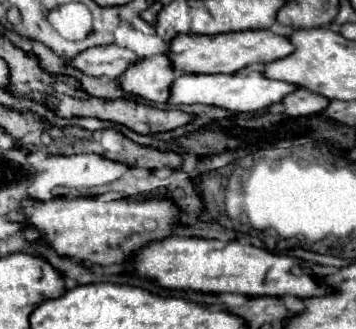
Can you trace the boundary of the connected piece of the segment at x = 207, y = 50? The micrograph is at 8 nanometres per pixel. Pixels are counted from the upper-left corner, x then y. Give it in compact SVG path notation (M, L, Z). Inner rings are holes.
M247 30L247 32L227 32L215 36L197 34L177 34L167 42L167 56L175 72L185 74L233 74L249 64L265 64L285 58L293 52L287 36L277 36L271 30Z

